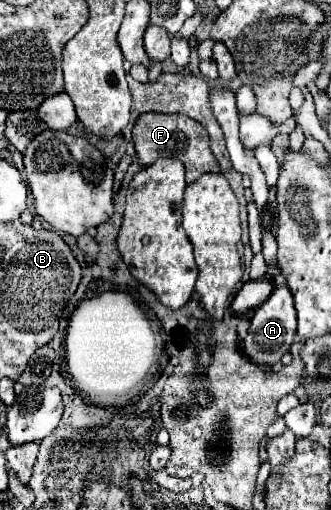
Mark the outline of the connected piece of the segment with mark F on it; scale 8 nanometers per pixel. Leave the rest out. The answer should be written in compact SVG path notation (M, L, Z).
M143 113L133 125L133 145L143 165L155 163L159 157L177 157L187 171L187 183L193 183L205 173L219 173L219 163L209 149L207 129L187 115Z

